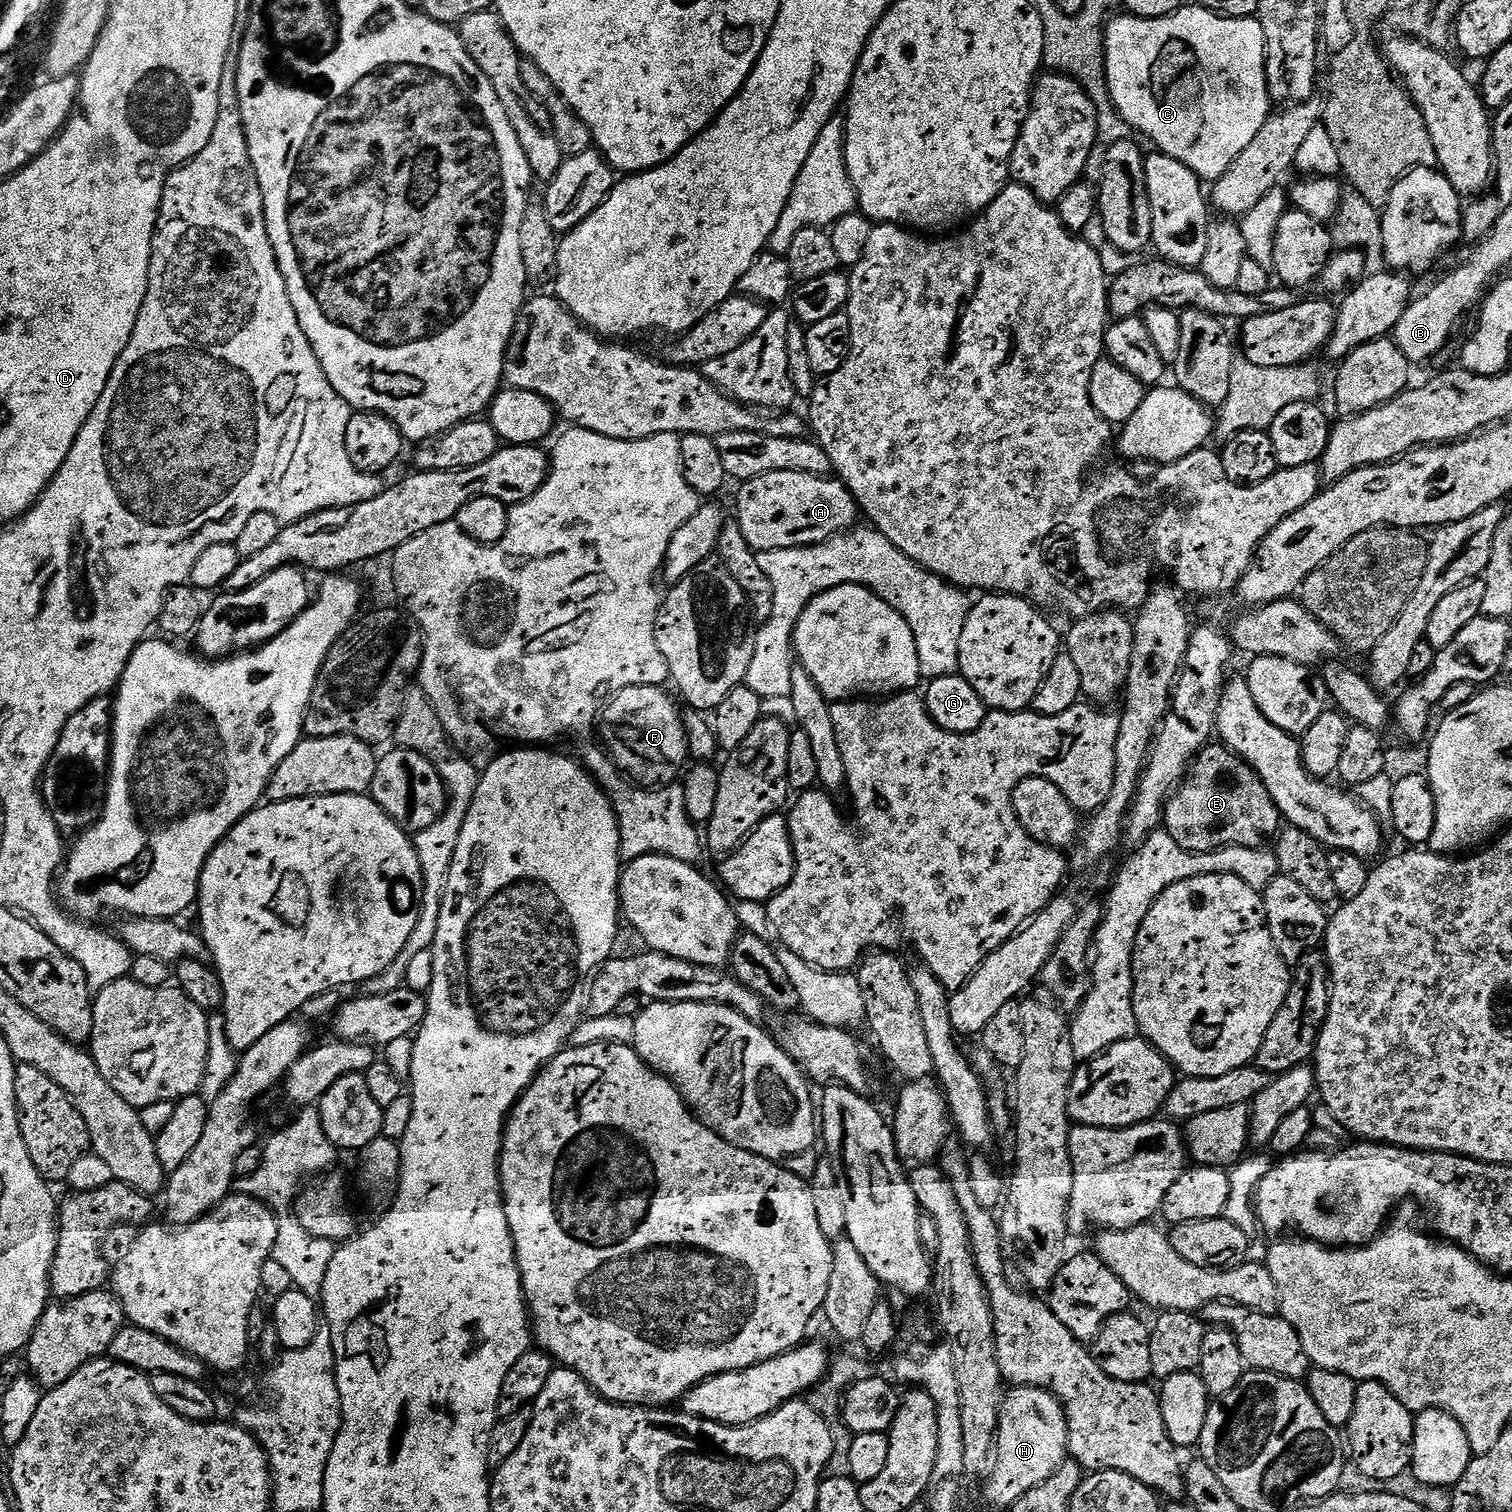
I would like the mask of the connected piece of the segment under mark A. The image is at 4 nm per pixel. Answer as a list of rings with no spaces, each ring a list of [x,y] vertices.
[[[778,470],[743,481],[739,488],[734,519],[740,525],[742,538],[757,553],[821,544],[858,524],[858,509],[851,490],[831,475]]]

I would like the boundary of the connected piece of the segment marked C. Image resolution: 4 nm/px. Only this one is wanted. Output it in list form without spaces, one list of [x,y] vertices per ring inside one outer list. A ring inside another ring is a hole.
[[[1181,6],[1177,12],[1172,12],[1169,16],[1147,20],[1141,16],[1123,14],[1124,16],[1113,15],[1107,21],[1104,30],[1104,73],[1108,79],[1108,93],[1112,99],[1112,104],[1116,107],[1116,112],[1124,121],[1128,123],[1129,129],[1133,133],[1141,132],[1148,140],[1153,140],[1155,151],[1182,162],[1194,174],[1200,177],[1201,181],[1214,182],[1230,170],[1230,162],[1254,142],[1258,135],[1258,130],[1267,122],[1270,113],[1274,108],[1272,95],[1268,92],[1268,79],[1266,78],[1266,34],[1262,30],[1259,19],[1247,16],[1219,16],[1216,12],[1211,12],[1209,8],[1199,6]]]

